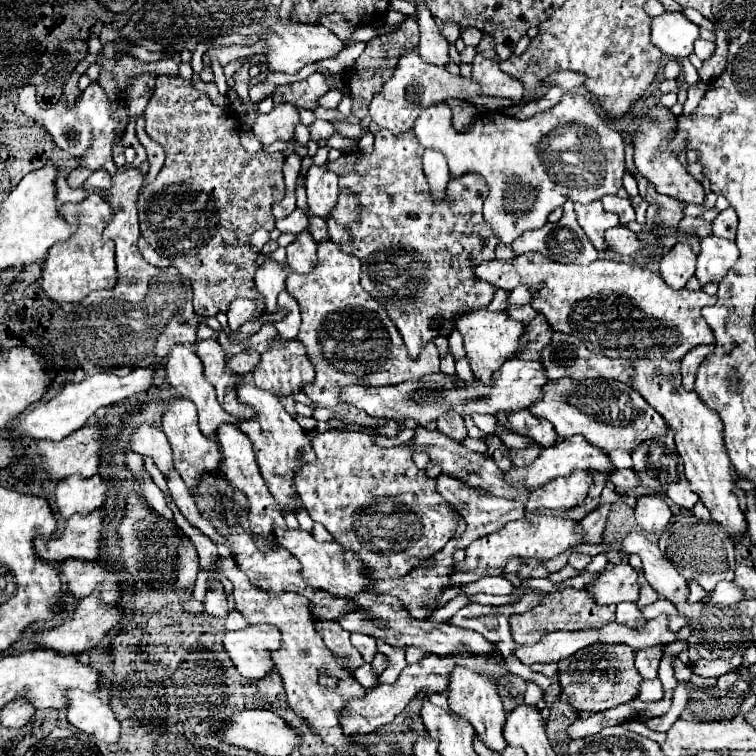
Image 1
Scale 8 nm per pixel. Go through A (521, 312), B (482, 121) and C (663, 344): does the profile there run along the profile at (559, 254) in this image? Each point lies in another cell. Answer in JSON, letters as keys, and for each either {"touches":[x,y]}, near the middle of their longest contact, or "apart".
{"A":"apart","B":{"touches":[526,231]},"C":{"touches":[583,264]}}

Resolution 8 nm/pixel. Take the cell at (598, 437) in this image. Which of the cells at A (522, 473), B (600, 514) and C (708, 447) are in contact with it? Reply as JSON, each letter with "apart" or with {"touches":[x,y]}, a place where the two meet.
{"A":{"touches":[587,441]},"B":"apart","C":{"touches":[650,406]}}

